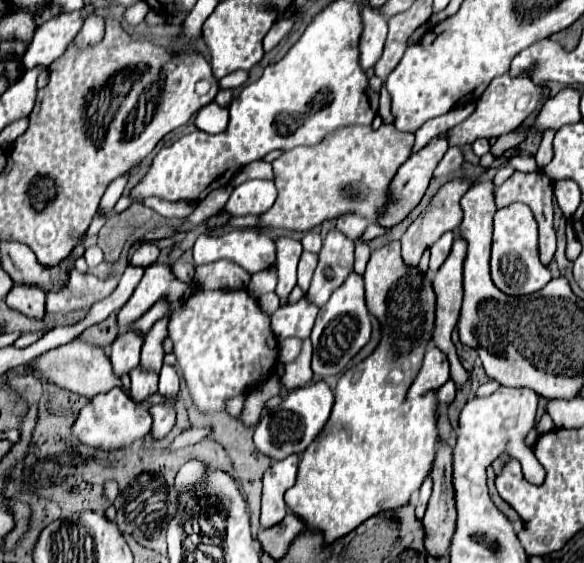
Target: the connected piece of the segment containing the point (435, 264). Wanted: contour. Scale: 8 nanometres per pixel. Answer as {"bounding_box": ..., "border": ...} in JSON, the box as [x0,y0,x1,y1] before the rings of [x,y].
{"bounding_box":[430,232,454,272],"border":[[[446,232],[438,238],[438,242],[434,242],[434,246],[430,248],[430,270],[436,272],[444,260],[448,258],[450,254],[450,248],[452,248],[452,242],[454,242],[454,234],[452,232]]]}

